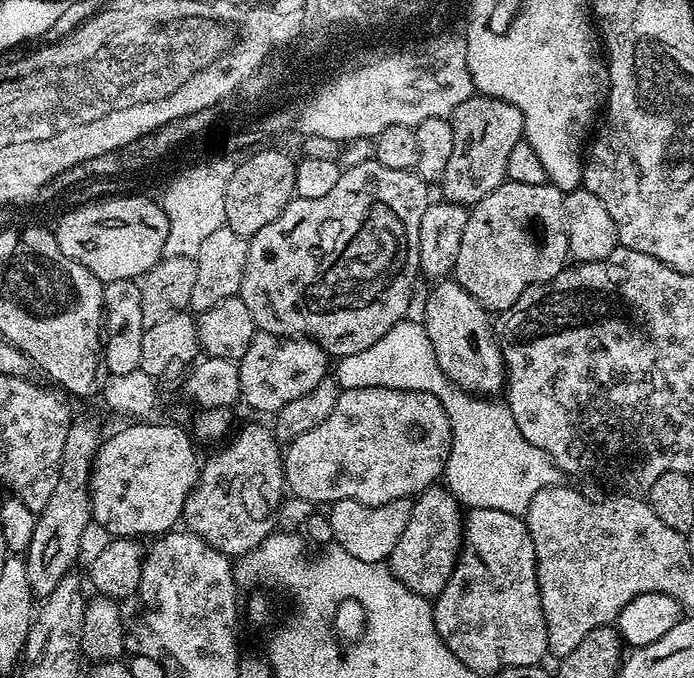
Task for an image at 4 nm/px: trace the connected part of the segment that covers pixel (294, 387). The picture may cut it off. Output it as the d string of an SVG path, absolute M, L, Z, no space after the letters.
M257 331L256 337L250 342L246 354L238 361L240 370L240 394L243 403L248 403L256 412L269 412L275 414L280 411L286 402L294 402L294 398L302 398L318 382L322 382L330 372L330 357L323 348L314 340L307 338L288 338L281 343L277 337L272 336L269 332Z

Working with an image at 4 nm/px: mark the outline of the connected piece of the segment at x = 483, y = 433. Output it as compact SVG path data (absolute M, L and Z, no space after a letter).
M405 318L398 321L393 328L386 330L386 334L382 334L382 338L378 338L378 342L374 342L374 346L369 346L367 350L358 350L358 354L339 357L334 364L336 383L341 389L393 388L407 392L434 394L442 402L452 427L452 449L442 477L448 491L459 500L461 505L469 509L493 508L523 517L527 513L534 494L538 494L543 488L560 484L556 479L561 472L560 469L552 472L555 462L542 450L538 450L538 446L530 446L530 442L522 438L522 430L518 430L518 422L514 422L514 414L510 414L507 403L500 401L499 404L499 399L481 398L471 392L466 392L456 387L445 376L438 366L434 346L430 346L430 338L426 334L423 323L419 319L412 319Z

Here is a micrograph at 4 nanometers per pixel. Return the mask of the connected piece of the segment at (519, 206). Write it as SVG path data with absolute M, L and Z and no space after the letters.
M505 182L498 186L498 190L486 194L486 198L482 198L477 204L471 205L468 213L468 221L466 222L466 230L462 232L462 246L458 246L455 257L455 280L460 283L481 306L496 314L505 312L507 308L514 306L516 299L532 284L544 284L547 280L553 280L559 272L564 271L570 260L568 254L568 231L566 230L566 218L564 217L564 197L565 193L561 192L560 189L556 188L550 182L539 184L538 186L526 186L525 184Z

